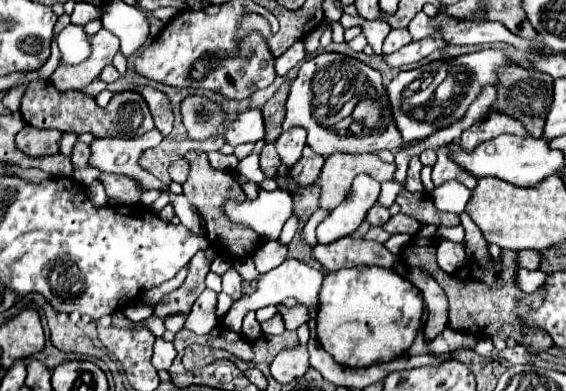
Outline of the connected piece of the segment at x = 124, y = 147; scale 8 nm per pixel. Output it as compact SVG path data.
M159 130L145 132L143 136L125 140L125 138L95 138L91 142L89 166L105 174L121 174L139 184L141 190L159 190L163 182L139 166L139 158L145 150L155 148L163 140Z

